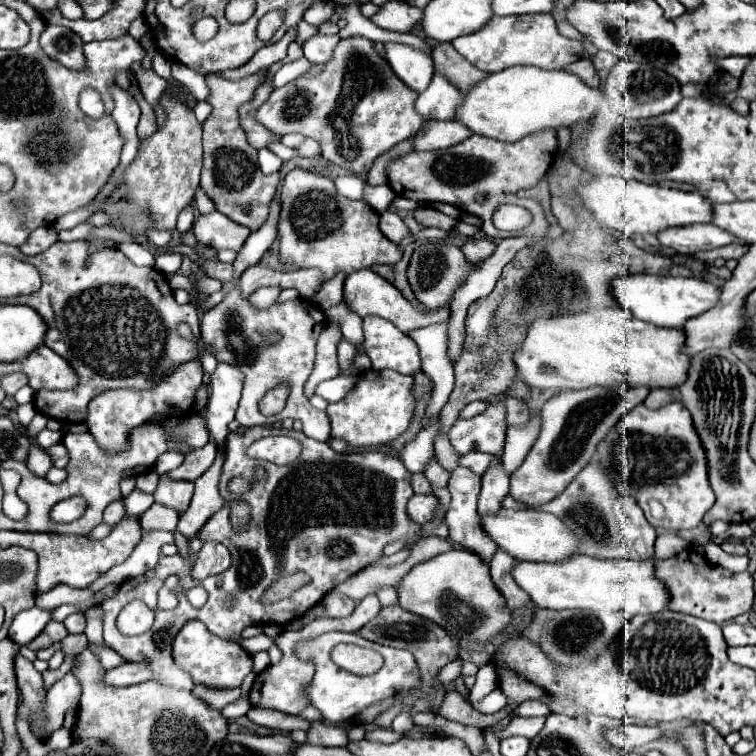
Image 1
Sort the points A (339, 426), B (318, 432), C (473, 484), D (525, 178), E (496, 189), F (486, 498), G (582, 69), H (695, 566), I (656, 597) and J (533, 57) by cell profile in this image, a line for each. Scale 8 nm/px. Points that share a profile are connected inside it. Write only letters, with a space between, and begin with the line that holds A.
A
B
C
D E
F
G
H
I
J

